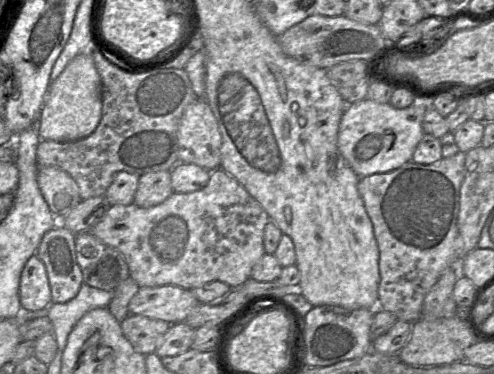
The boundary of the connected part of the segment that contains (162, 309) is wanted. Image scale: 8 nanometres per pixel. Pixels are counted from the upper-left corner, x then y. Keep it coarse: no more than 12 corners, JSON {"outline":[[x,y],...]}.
{"outline":[[178,286],[141,287],[128,311],[175,324],[198,303]]}

